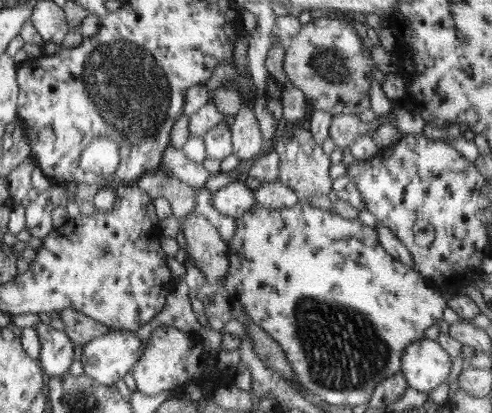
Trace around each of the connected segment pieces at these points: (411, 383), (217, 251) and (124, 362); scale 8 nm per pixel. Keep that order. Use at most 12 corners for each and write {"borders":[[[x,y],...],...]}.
{"borders":[[[438,341],[404,349],[409,388],[431,394],[447,382],[452,361]],[[202,214],[183,232],[194,266],[216,285],[229,269],[228,244]],[[109,329],[78,350],[84,375],[115,386],[142,356],[135,332]]]}

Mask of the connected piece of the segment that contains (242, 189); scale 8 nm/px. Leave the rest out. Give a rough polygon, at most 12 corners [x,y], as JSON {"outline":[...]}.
{"outline":[[244,181],[210,192],[211,205],[235,219],[252,210]]}

